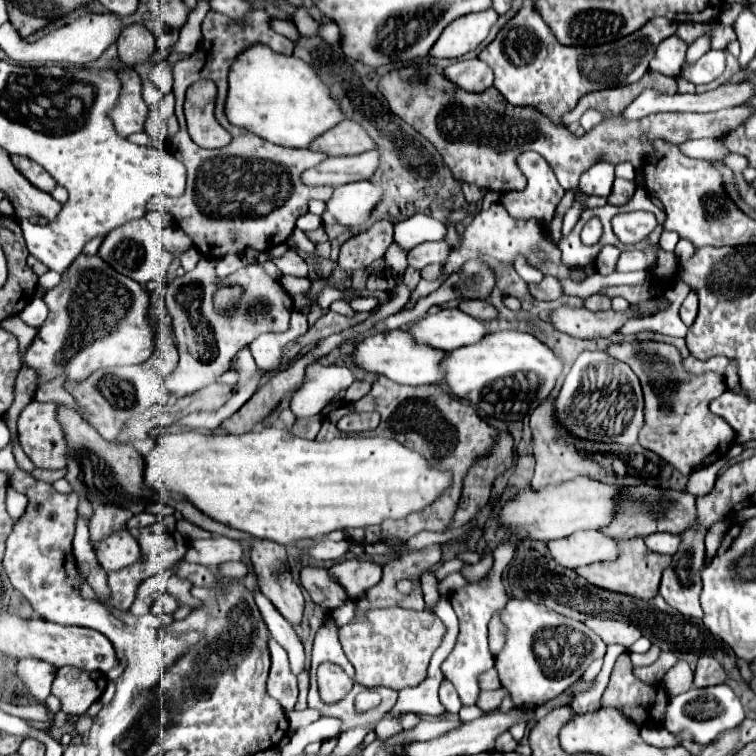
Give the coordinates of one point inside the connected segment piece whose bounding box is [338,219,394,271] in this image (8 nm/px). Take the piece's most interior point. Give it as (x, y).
(358, 252)

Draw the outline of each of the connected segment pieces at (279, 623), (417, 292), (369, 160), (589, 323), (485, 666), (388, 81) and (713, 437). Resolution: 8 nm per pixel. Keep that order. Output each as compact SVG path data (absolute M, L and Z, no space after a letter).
M254 593L254 599L270 629L270 635L288 651L292 673L298 675L298 671L302 671L306 667L306 657L304 657L304 647L302 647L294 627L290 623L286 623L286 619L282 619L278 609L274 609L274 605L262 593Z
M492 203L488 209L484 209L484 211L480 211L476 215L476 219L472 221L470 227L466 227L466 231L462 233L462 243L452 249L448 261L442 267L440 279L436 279L436 281L420 279L420 283L416 285L416 289L410 293L410 301L402 309L414 307L418 299L428 297L432 291L436 291L442 285L442 279L446 279L448 275L452 275L454 271L458 271L466 259L474 259L474 257L480 257L480 255L490 255L492 259L502 261L502 265L504 265L506 261L514 261L518 253L524 253L526 259L530 261L530 265L538 267L544 275L554 275L554 277L566 277L566 279L570 279L570 267L562 265L562 261L560 261L560 249L548 243L546 229L542 229L542 225L538 221L534 221L534 219L530 219L530 221L514 219L514 217L510 217L506 213L506 209L502 207L502 203Z
M372 149L354 157L326 157L318 167L304 171L300 177L302 183L310 187L318 185L338 187L344 183L370 179L376 167L378 167L378 151Z
M560 307L552 313L554 327L558 331L564 331L572 337L612 337L614 331L630 317L636 315L636 309L626 309L622 313L614 311L600 311L592 313L588 309L574 309L574 307Z
M508 537L504 543L500 543L494 549L494 565L492 565L490 573L484 577L484 581L478 581L474 585L464 585L460 591L456 591L456 597L450 599L454 611L458 615L459 634L452 653L442 663L442 673L456 687L463 706L476 704L478 693L480 693L478 675L494 667L494 657L488 649L488 621L492 619L492 615L496 611L506 607L506 603L510 599L506 595L504 585L502 585L502 571L510 563L510 559L514 557L514 541L516 541L514 537Z
M428 57L412 67L402 67L384 75L380 91L400 119L438 147L438 153L452 171L454 179L496 193L524 191L526 179L522 179L522 173L514 163L518 153L524 149L532 149L548 159L558 183L568 191L578 189L582 171L594 163L606 161L610 165L618 165L622 161L632 161L634 167L640 167L650 151L654 151L652 143L656 139L678 145L686 139L718 137L726 129L738 127L738 123L750 115L748 107L730 107L714 113L654 113L638 121L610 117L584 137L576 137L566 127L558 127L550 123L550 119L544 119L544 115L532 107L512 107L494 87L482 95L454 87L454 83L442 75L440 67L428 63Z
M656 341L618 343L610 345L606 351L612 357L628 363L642 383L646 401L646 423L638 435L638 443L642 447L654 451L682 475L690 475L728 453L730 441L734 441L734 431L722 417L710 413L708 409L708 403L726 387L718 373L708 371L700 377L688 375L682 367L680 353L672 345Z

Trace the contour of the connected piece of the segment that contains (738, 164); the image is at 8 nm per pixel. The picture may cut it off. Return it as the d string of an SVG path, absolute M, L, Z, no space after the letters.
M736 153L726 155L720 163L722 163L722 165L726 165L728 169L732 169L734 173L740 173L742 169L746 169L746 159L742 159L742 155L736 155Z

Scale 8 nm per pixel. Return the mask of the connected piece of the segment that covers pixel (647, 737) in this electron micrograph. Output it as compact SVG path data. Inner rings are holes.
M642 727L642 739L648 743L648 745L654 745L654 747L672 747L672 745L678 745L678 739L674 735L670 735L664 727Z

